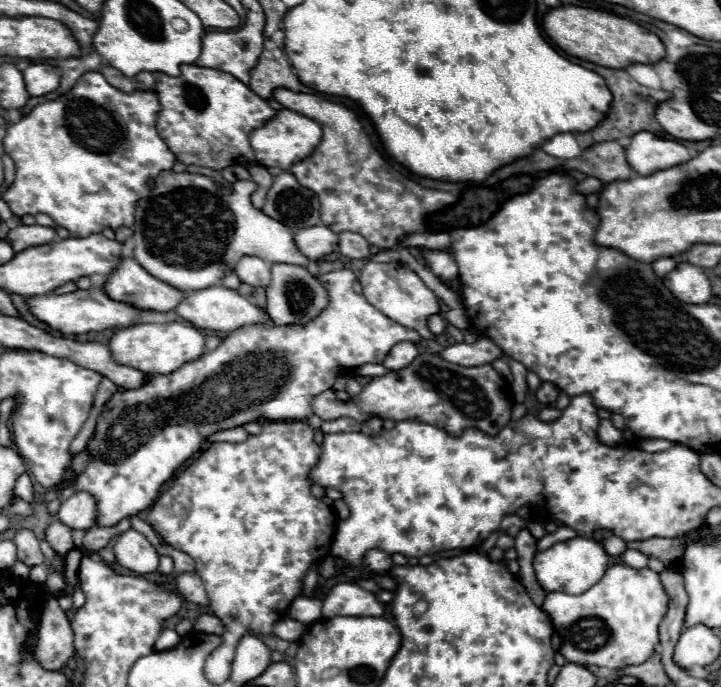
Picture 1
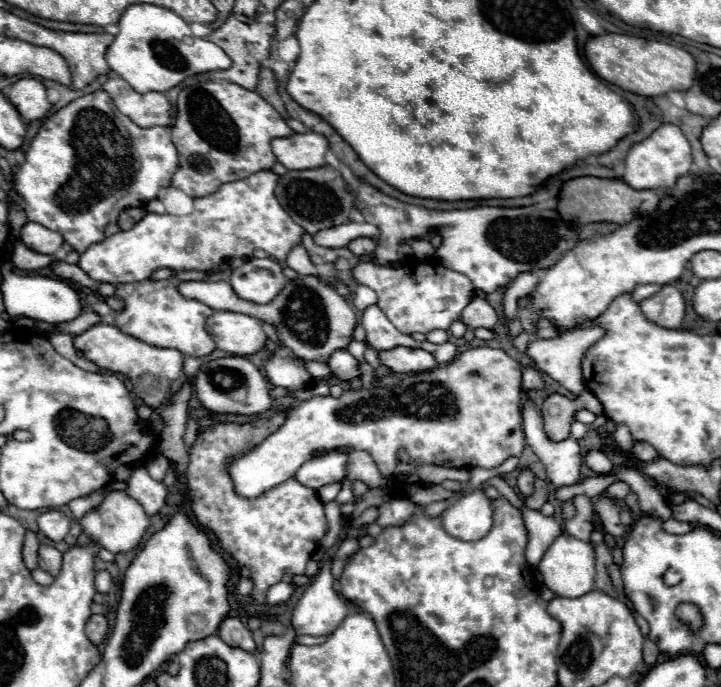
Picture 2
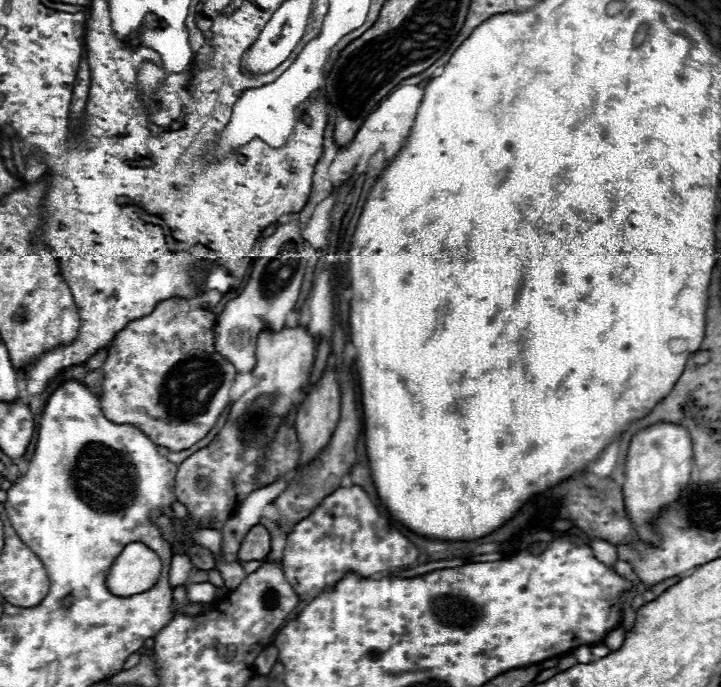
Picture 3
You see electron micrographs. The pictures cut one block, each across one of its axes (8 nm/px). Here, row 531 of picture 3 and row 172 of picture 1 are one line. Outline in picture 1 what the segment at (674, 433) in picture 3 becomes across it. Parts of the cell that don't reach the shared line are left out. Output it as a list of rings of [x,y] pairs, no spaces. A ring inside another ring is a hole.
[[[638,132],[632,136],[630,146],[626,148],[626,160],[640,176],[672,168],[690,160],[690,154],[684,144],[676,140],[658,138],[652,132]]]

